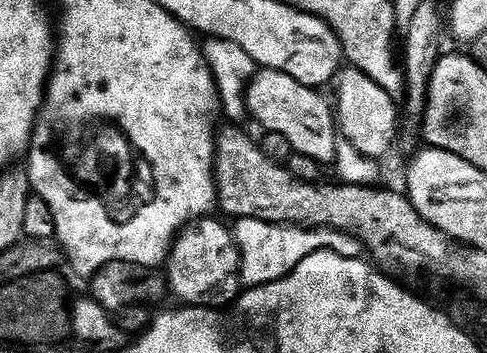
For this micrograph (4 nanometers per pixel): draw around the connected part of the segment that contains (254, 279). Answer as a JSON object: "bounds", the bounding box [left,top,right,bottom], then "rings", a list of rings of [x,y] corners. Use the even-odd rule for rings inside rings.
{"bounds":[235,219,363,288],"rings":[[[262,219],[236,220],[235,238],[241,253],[243,283],[246,288],[262,287],[265,283],[282,279],[295,269],[295,265],[299,265],[299,261],[303,261],[303,257],[316,251],[334,251],[339,253],[339,257],[352,259],[360,259],[363,255],[363,244],[356,235],[346,235],[344,231],[268,223]]]}

